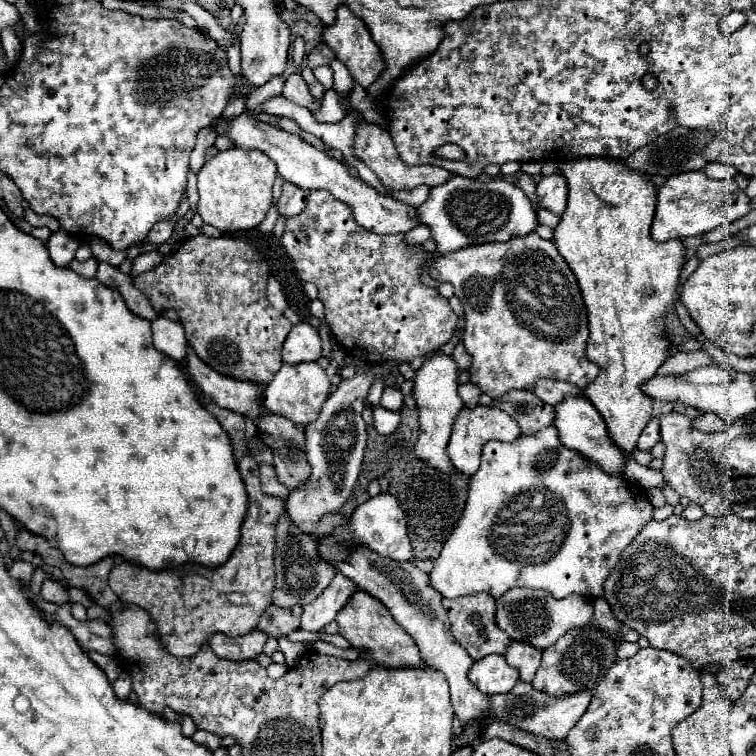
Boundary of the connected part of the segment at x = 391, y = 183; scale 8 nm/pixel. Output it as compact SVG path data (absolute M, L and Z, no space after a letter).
M361 123L359 129L357 129L357 135L355 135L355 155L379 177L379 181L383 183L383 187L387 191L401 191L401 189L415 189L419 185L429 185L429 187L435 187L435 185L443 185L445 181L449 181L453 177L451 171L443 169L443 167L431 167L431 165L421 165L421 167L411 167L411 165L405 165L397 151L395 151L395 145L389 137L389 131L381 129L379 125L369 125L369 123Z

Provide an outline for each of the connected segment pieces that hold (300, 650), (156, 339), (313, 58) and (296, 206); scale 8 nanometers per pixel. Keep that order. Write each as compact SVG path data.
M281 636L277 639L279 649L285 656L287 667L294 667L301 657L307 652L304 645L301 642L291 642L286 637Z
M161 315L159 319L155 319L151 323L151 327L153 327L153 345L157 351L161 351L177 361L185 357L187 339L185 339L181 323L169 321L167 317Z
M321 43L319 47L315 47L315 49L307 55L307 67L315 69L315 67L319 67L319 65L329 65L333 59L335 59L335 53L333 53L325 43Z
M285 181L283 183L283 193L277 201L279 215L285 215L285 217L299 215L305 209L305 201L307 201L307 191Z

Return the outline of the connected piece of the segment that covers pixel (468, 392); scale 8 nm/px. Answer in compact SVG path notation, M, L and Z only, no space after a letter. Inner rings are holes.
M467 383L467 385L461 385L459 387L459 395L461 395L461 399L465 401L467 407L475 407L479 403L479 397L483 395L483 391L475 383Z

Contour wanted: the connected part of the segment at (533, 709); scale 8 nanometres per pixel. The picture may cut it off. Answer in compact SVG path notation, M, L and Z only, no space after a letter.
M519 681L509 693L491 697L491 711L495 717L499 717L523 731L529 731L529 733L535 733L535 735L541 735L547 739L565 739L567 733L581 719L581 715L587 711L589 701L591 701L591 691L579 691L579 693L571 693L571 695L553 697L549 693L537 691L531 683Z

